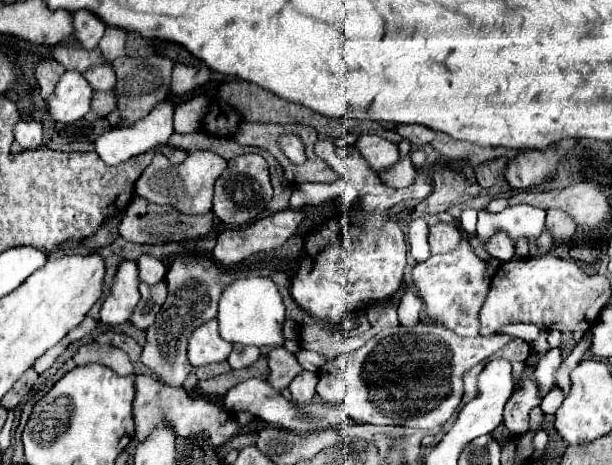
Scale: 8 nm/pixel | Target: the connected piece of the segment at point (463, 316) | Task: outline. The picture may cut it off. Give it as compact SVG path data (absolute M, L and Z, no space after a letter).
M462 241L460 247L452 253L432 255L428 261L416 263L412 269L412 285L416 293L424 299L426 313L438 319L446 329L462 337L480 333L478 311L490 291L490 277L486 261L474 255L470 243Z

